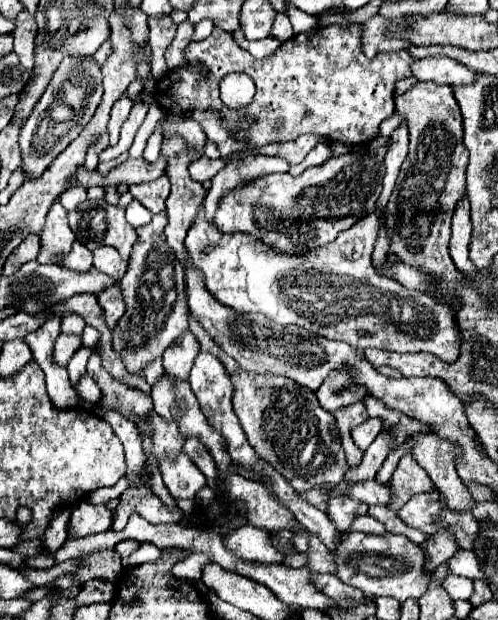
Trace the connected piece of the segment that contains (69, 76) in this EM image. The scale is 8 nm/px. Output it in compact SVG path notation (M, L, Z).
M64 57L60 67L54 71L44 95L36 103L32 115L26 119L20 133L22 149L22 167L28 175L38 177L44 169L64 151L88 125L88 119L94 115L102 99L100 67L90 57Z

